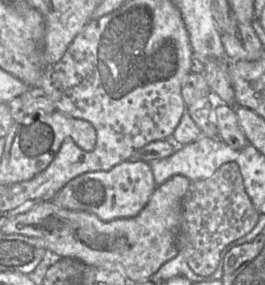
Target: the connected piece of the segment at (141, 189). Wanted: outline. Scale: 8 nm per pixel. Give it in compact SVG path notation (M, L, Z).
M123 161L107 171L93 171L70 180L51 200L56 205L75 211L87 211L103 221L137 216L148 203L157 185L149 162Z

